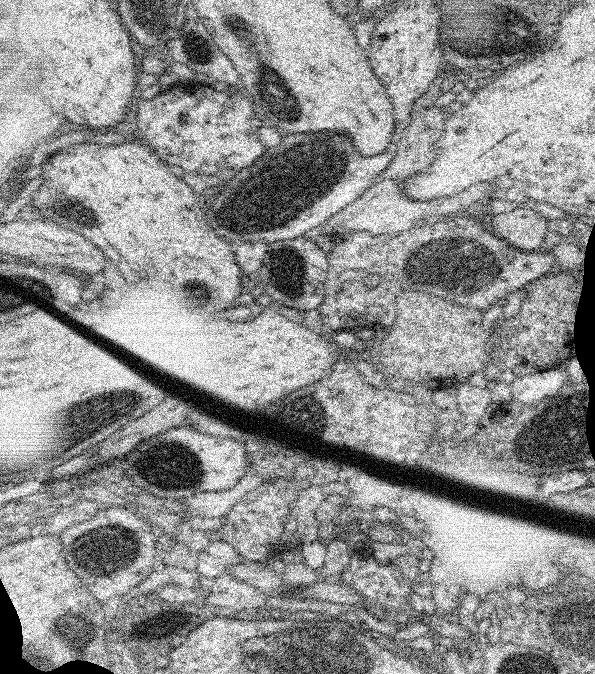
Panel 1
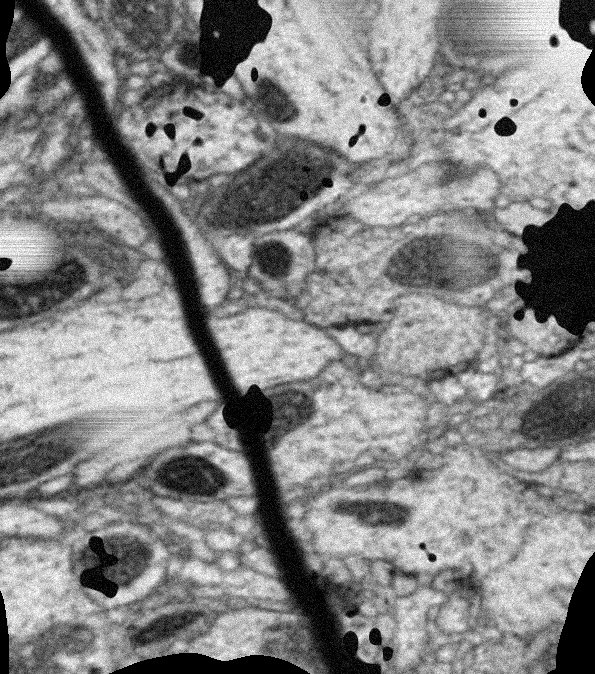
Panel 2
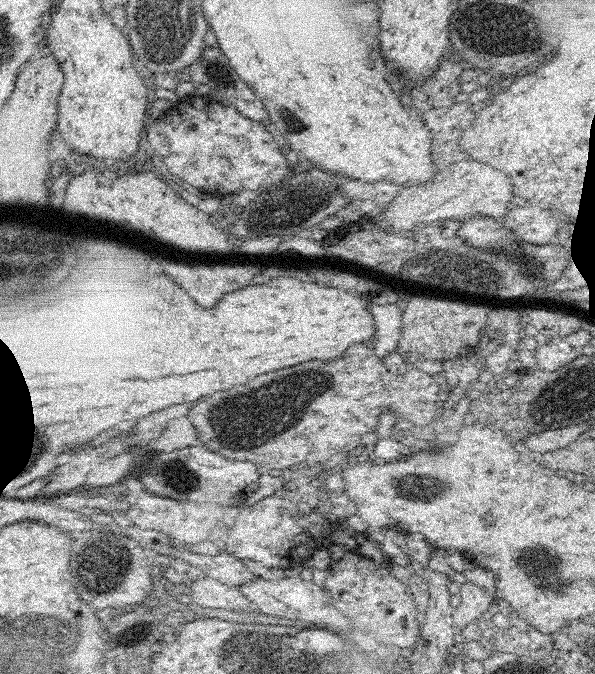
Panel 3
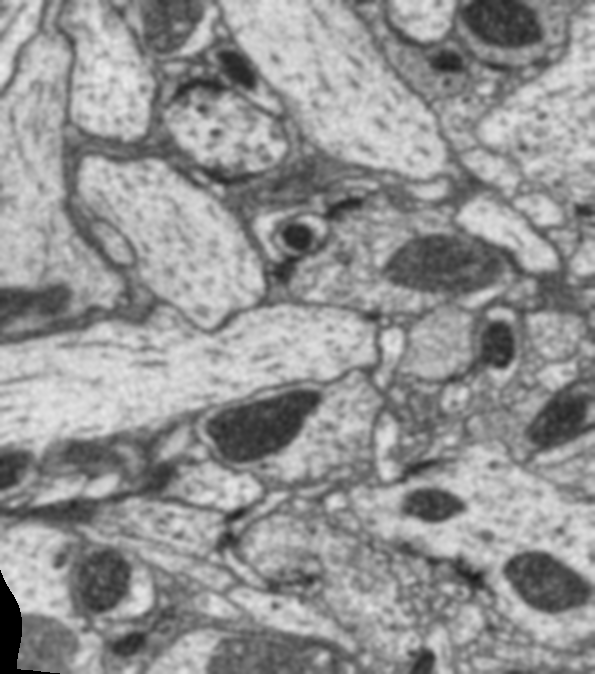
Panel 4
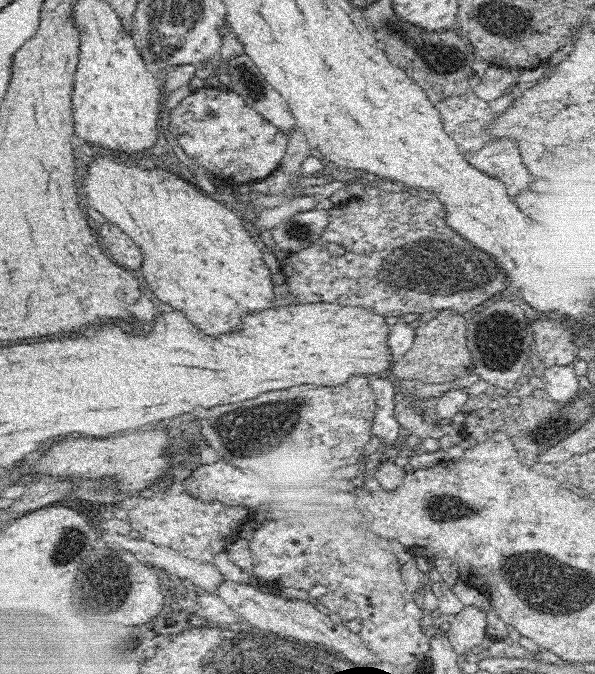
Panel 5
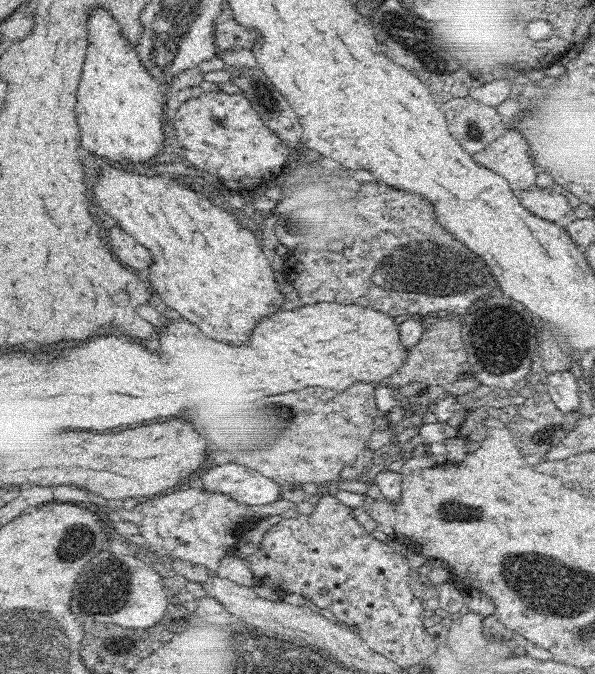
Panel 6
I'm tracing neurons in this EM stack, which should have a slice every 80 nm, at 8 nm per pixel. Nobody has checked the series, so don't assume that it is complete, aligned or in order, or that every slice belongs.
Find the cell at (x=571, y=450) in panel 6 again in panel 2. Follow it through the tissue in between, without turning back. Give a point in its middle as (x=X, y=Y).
(x=533, y=460)

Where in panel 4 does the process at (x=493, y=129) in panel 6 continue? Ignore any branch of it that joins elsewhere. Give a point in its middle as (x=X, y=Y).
(x=457, y=114)

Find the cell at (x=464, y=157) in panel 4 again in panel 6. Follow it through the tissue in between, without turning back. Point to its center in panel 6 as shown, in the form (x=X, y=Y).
(x=509, y=155)

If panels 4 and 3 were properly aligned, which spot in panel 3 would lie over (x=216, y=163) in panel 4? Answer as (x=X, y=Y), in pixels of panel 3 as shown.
(x=212, y=186)

